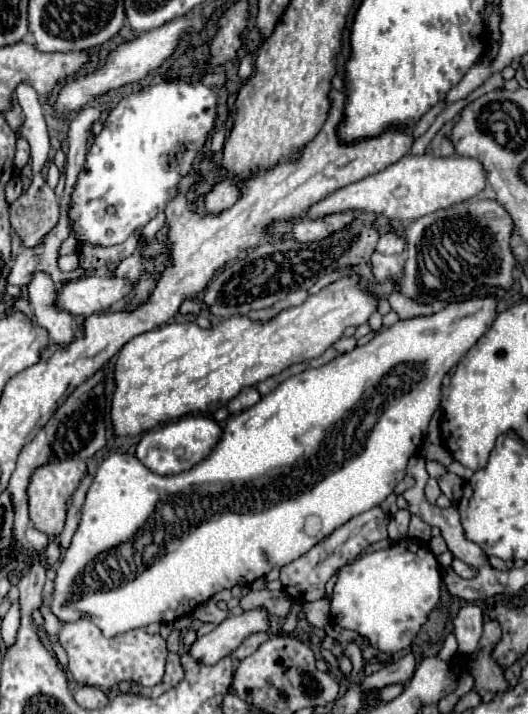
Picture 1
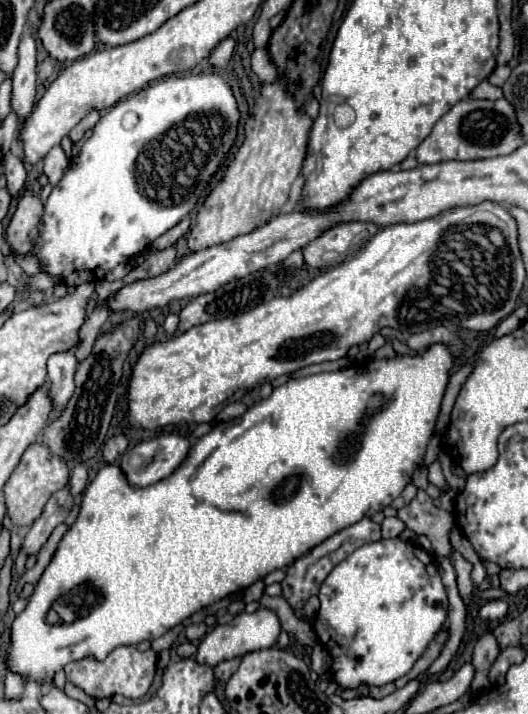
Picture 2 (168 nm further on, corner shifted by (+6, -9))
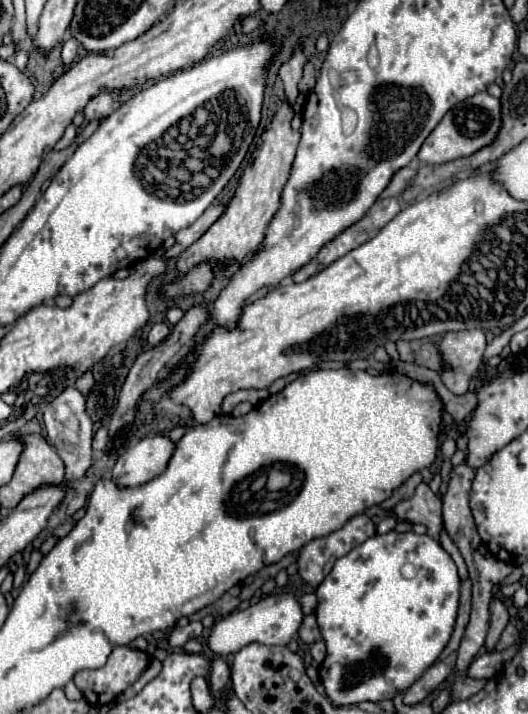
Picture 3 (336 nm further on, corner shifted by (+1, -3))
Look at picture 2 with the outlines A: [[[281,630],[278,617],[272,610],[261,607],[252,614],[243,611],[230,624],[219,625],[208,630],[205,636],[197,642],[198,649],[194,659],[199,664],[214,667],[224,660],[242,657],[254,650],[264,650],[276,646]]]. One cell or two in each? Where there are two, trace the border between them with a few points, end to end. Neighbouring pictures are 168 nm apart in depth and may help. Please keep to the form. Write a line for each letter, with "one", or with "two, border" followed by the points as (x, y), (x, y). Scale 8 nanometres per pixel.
A: one

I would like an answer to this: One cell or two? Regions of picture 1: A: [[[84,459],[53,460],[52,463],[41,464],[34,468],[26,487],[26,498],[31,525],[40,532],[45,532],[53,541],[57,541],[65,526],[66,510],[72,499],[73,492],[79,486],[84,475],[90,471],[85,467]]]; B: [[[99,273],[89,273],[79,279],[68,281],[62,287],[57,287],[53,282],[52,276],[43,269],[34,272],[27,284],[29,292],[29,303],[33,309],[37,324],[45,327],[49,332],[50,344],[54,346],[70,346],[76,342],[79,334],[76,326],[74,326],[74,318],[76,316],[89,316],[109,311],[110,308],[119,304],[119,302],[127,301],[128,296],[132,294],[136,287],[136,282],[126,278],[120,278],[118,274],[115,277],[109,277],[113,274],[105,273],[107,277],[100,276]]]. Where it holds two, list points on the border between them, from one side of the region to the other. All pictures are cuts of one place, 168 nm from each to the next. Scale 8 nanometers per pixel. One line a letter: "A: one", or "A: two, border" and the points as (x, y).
A: one
B: two, border (59, 287), (56, 302), (74, 317)

